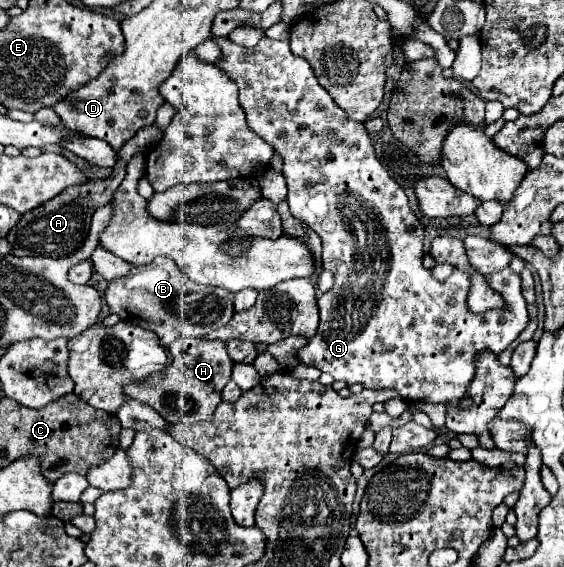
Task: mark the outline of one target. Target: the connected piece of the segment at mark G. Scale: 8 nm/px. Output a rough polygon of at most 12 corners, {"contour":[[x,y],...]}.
{"contour":[[216,40],[334,288],[298,358],[458,404],[528,326],[424,268],[422,224],[288,42]]}

